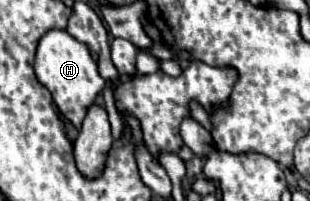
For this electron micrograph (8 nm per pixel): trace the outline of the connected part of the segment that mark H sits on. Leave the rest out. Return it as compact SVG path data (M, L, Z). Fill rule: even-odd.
M50 30L42 36L36 50L34 70L36 78L50 90L60 114L74 126L82 124L88 106L96 100L98 92L108 86L108 80L98 72L98 64L92 58L90 48L84 42L78 42L66 30Z

